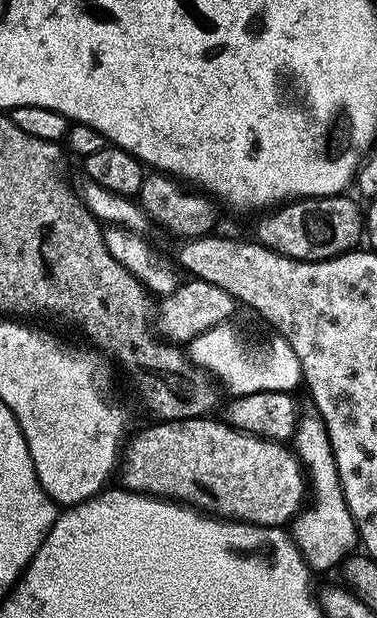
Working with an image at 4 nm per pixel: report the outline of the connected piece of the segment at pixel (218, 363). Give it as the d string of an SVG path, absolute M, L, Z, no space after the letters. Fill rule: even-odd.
M229 323L218 325L190 342L187 352L192 364L204 369L226 390L229 388L233 397L255 395L263 391L293 393L297 388L302 388L301 364L286 341L277 339L273 345L273 354L268 357L265 353L256 353L249 349L244 335L232 327Z

